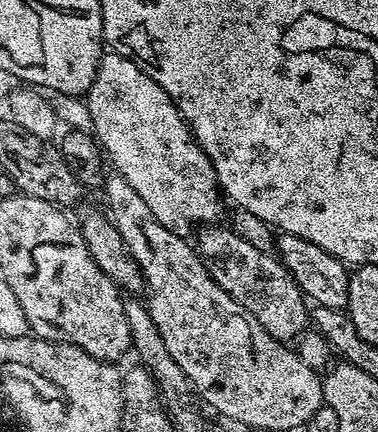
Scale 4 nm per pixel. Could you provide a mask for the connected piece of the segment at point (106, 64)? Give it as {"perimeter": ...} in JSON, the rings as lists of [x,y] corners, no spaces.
{"perimeter":[[[105,52],[97,69],[95,80],[87,95],[87,105],[93,121],[91,130],[102,151],[107,155],[112,169],[122,174],[139,192],[139,196],[151,208],[151,216],[163,228],[182,236],[188,235],[189,229],[200,228],[218,221],[223,203],[223,191],[217,184],[217,173],[207,156],[207,152],[197,143],[197,137],[185,123],[173,98],[138,63],[121,54]]]}

